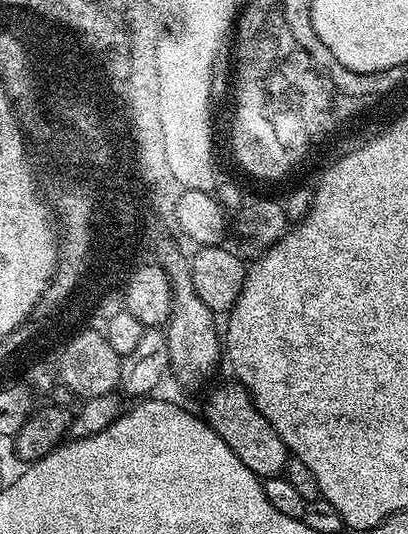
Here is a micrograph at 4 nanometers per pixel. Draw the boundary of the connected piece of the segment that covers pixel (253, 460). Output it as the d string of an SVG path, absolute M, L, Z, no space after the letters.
M236 382L219 385L205 400L203 418L215 430L215 434L219 434L223 442L227 442L231 450L235 450L239 462L243 462L243 466L247 466L247 470L251 470L256 476L268 478L280 476L286 471L285 463L291 460L291 453L271 422L267 422L263 414L259 414L249 391L243 385Z

